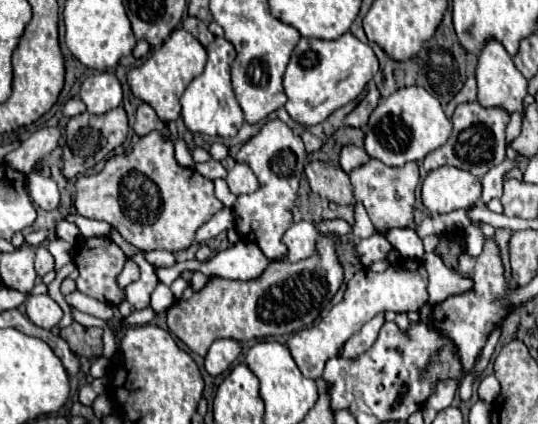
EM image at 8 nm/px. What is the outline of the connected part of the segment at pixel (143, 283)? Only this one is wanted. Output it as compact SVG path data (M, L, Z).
M141 253L135 255L133 259L135 259L137 265L141 267L141 277L139 277L135 283L129 283L129 285L125 287L125 293L151 293L151 291L157 287L157 283L159 283L159 279L155 277L153 267L143 259Z

